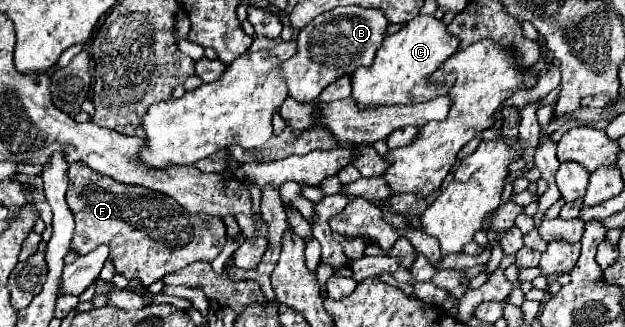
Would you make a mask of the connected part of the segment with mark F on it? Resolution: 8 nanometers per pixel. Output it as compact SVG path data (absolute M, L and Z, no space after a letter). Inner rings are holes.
M73 162L67 174L67 204L77 224L71 248L87 254L99 244L109 244L108 259L112 260L116 273L123 274L127 280L139 278L143 286L149 286L165 274L177 272L197 260L213 262L225 246L227 238L221 218L203 220L203 216L191 216L161 192L119 184L81 162Z

